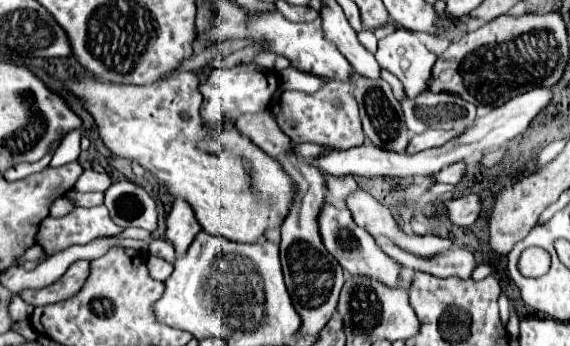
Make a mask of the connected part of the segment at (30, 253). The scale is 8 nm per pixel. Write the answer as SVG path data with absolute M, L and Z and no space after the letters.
M34 245L34 247L30 247L30 249L26 249L26 253L24 255L20 255L18 259L16 259L16 263L26 263L26 261L44 261L46 259L46 255L44 255L44 251L38 247L38 245Z

